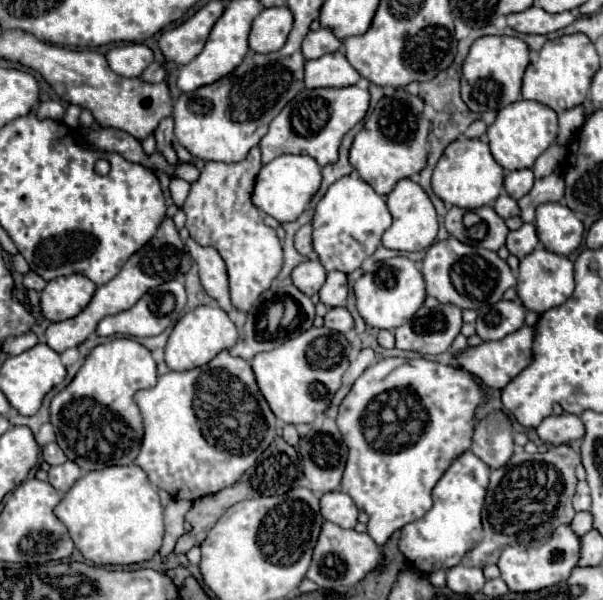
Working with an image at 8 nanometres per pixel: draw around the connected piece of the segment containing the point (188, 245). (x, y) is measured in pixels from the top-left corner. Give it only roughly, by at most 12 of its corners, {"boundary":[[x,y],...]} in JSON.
{"boundary":[[192,238],[185,249],[200,269],[204,291],[232,311],[226,263]]}

